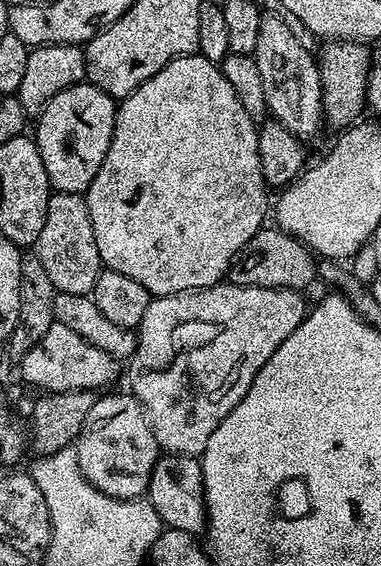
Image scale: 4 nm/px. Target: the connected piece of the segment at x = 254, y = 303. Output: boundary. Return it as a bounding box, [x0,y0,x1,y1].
[126,281,306,455]

